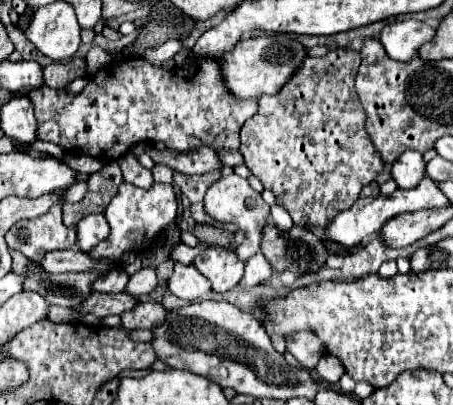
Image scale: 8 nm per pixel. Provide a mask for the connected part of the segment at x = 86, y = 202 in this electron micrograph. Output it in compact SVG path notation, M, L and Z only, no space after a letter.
M107 162L99 172L91 174L89 192L77 204L63 204L63 222L65 226L75 226L81 218L89 214L101 214L117 196L117 188L123 182L123 174L117 162Z

